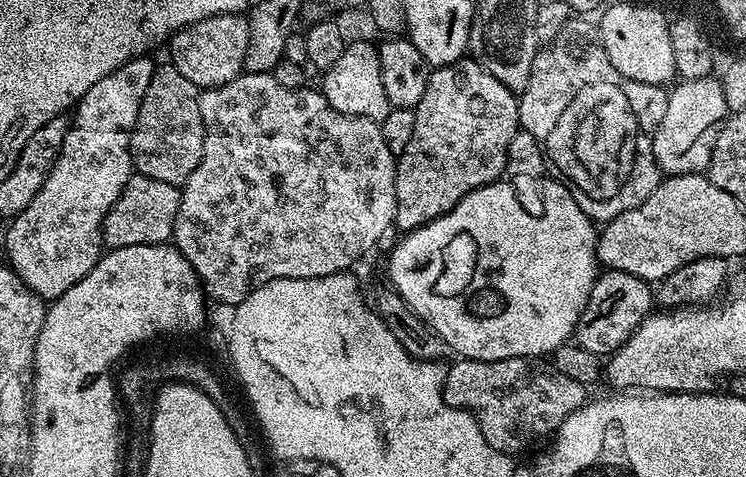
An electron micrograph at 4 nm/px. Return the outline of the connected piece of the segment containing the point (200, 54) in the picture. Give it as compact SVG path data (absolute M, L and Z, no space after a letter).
M231 12L202 18L202 22L187 24L179 28L170 38L172 44L171 67L177 68L193 86L198 89L217 88L234 77L241 75L246 52L246 42L250 40L248 17Z

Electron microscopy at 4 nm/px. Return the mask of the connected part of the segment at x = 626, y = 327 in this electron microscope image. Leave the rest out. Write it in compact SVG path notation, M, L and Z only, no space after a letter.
M604 270L599 273L590 290L590 298L586 302L586 310L576 323L575 343L582 345L590 354L601 358L611 357L617 352L634 330L653 311L654 288L647 280L642 280L625 272Z

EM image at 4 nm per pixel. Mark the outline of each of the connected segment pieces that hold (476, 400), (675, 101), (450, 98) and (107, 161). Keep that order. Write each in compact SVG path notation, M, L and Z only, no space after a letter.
M526 356L494 362L460 358L455 362L444 377L444 401L471 412L482 438L499 452L517 454L531 442L532 432L536 436L551 433L554 426L586 400L585 385L566 378L566 374L557 372L555 367L536 368L537 361Z
M715 75L680 80L676 89L668 92L666 114L651 133L652 156L664 176L681 176L691 172L700 174L707 169L716 139L730 111L721 81Z
M471 58L456 60L446 68L432 68L426 82L426 94L414 109L414 136L410 138L396 162L395 227L410 233L458 206L466 194L484 184L495 184L505 175L508 166L510 138L520 128L518 96Z
M142 55L128 60L122 66L118 66L118 70L106 74L102 82L94 82L94 86L86 90L83 98L76 101L70 116L68 133L64 135L60 147L59 162L53 163L48 169L44 184L26 211L9 223L12 225L4 236L4 248L8 251L7 263L21 283L45 302L51 302L66 290L70 290L70 286L78 283L102 255L104 237L101 232L104 220L134 172L132 132L136 129L138 110L142 106L146 86L150 86L150 78L154 71L154 64L148 59L147 55Z

